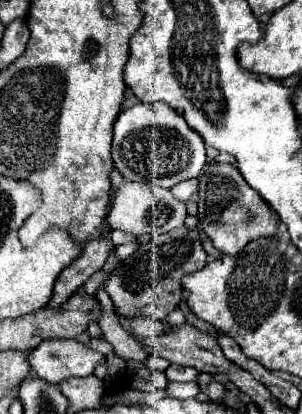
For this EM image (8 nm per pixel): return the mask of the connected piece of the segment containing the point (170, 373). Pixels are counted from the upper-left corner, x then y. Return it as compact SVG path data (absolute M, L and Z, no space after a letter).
M169 365L169 369L165 371L169 381L195 381L199 371L193 367L179 367L179 365Z

